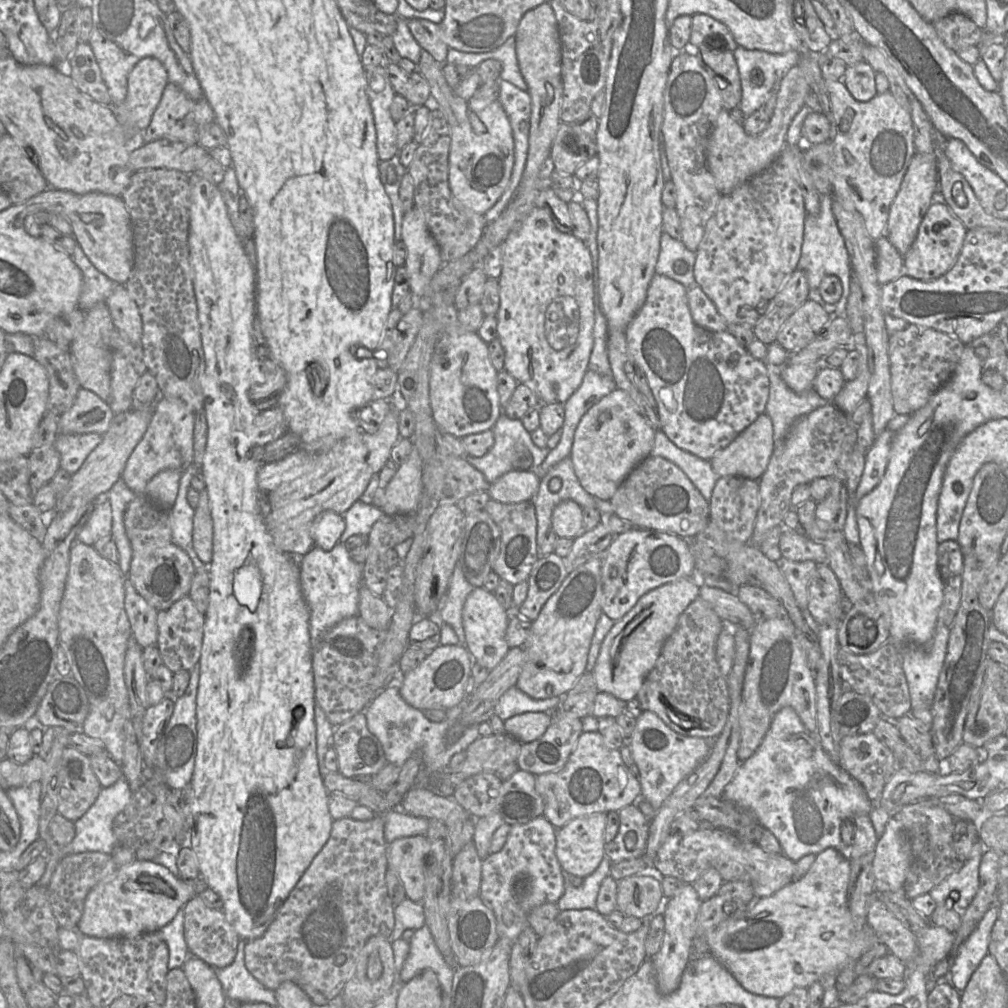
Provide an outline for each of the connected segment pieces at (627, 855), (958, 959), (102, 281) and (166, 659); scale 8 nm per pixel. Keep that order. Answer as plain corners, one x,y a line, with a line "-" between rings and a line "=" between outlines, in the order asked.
635,804
618,811
619,829
615,838
605,844
605,856
611,864
641,858
646,850
650,821
=
998,905
991,906
976,929
957,949
949,970
948,981
959,992
965,989
973,972
988,954
991,930
998,914
=
79,244
76,245
71,257
83,275
83,287
79,297
78,307
87,313
98,302
106,301
119,283
116,283
100,272
92,264
=
188,595
180,598
169,608
158,611
158,635
156,646
159,649
163,664
172,673
181,670
190,671
199,665
203,641
205,616
195,607

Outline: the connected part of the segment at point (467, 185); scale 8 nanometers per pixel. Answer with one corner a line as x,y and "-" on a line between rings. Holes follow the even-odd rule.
425,50
421,51
417,69
429,83
431,96
449,124
451,144
448,181
452,196
466,208
485,214
506,190
514,165
514,140
507,114
498,100
482,110
470,111
468,101
458,97
447,84
442,64
-
470,113
482,121
485,132
476,133
473,130
469,121

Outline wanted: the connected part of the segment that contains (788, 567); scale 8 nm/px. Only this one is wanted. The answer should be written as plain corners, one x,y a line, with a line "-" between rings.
784,557
776,562
793,592
799,609
808,608
808,583
817,564
811,560
793,561

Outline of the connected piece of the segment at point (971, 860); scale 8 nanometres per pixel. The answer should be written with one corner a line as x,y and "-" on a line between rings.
978,836
963,867
929,892
937,906
946,906
958,914
963,914
978,890
979,866
985,850

